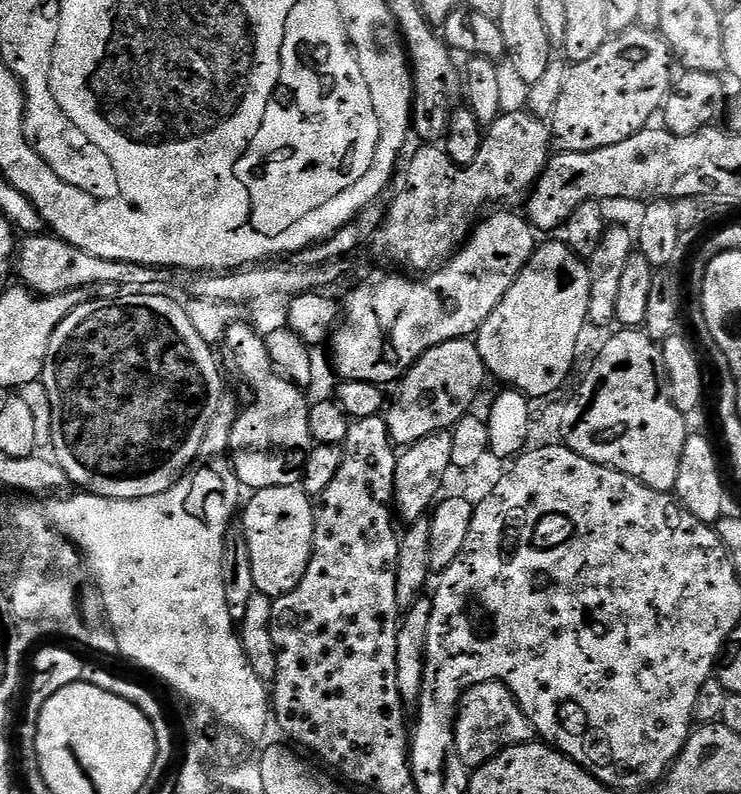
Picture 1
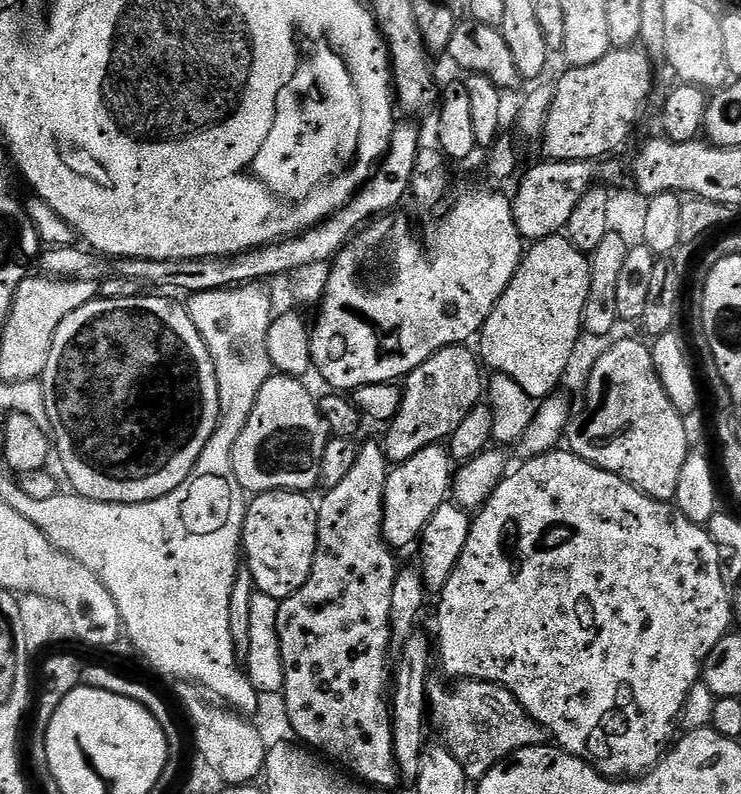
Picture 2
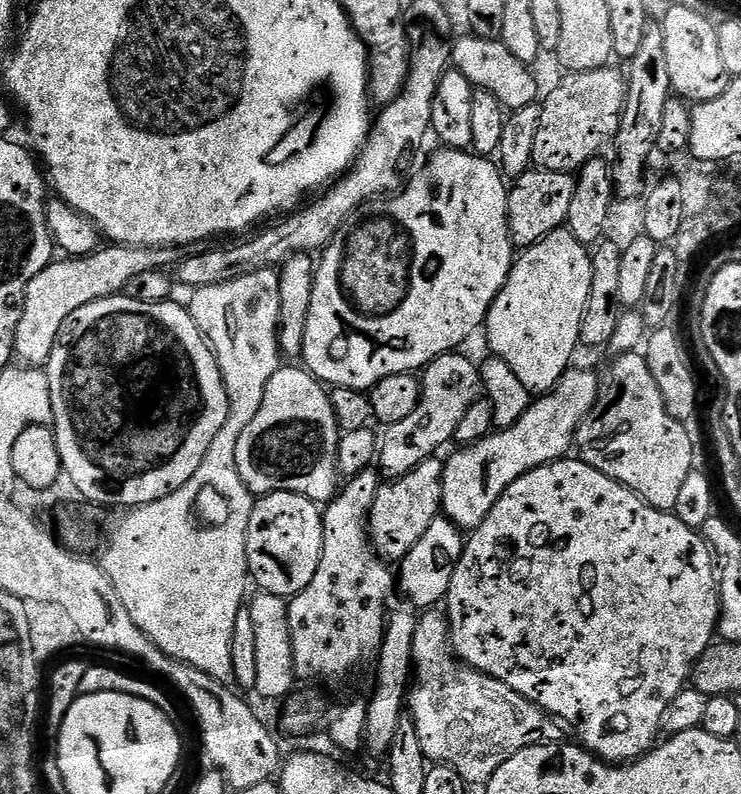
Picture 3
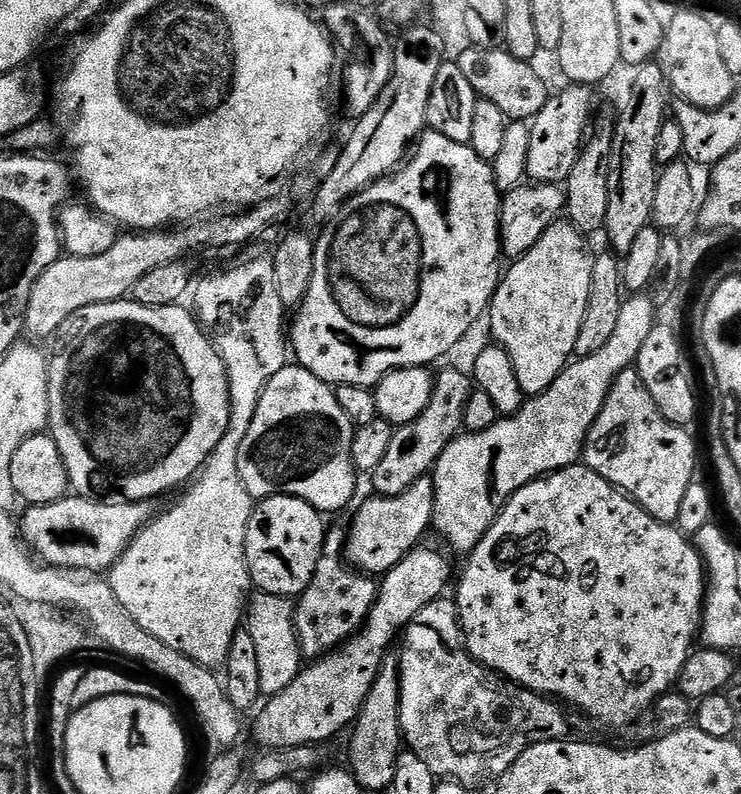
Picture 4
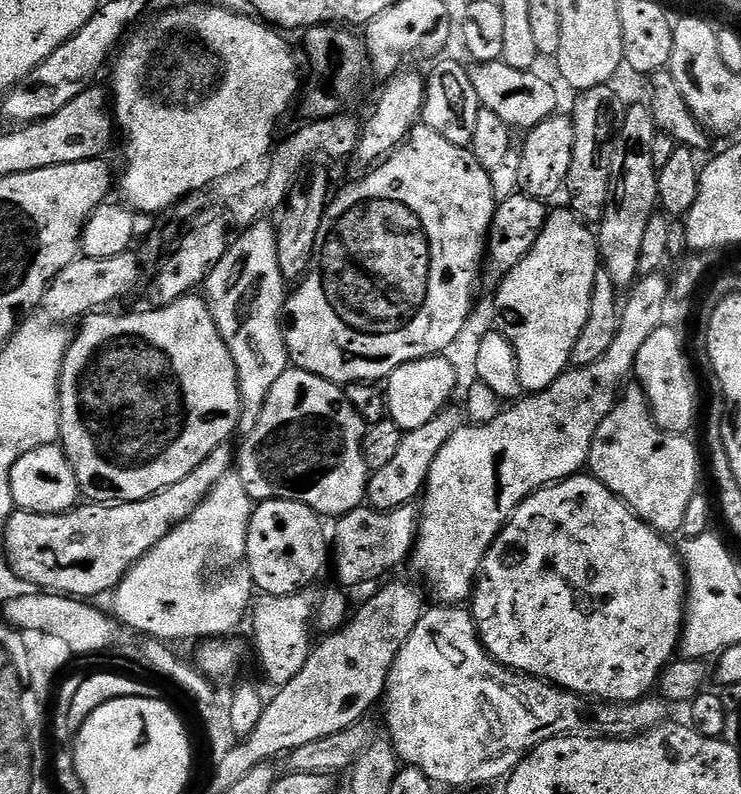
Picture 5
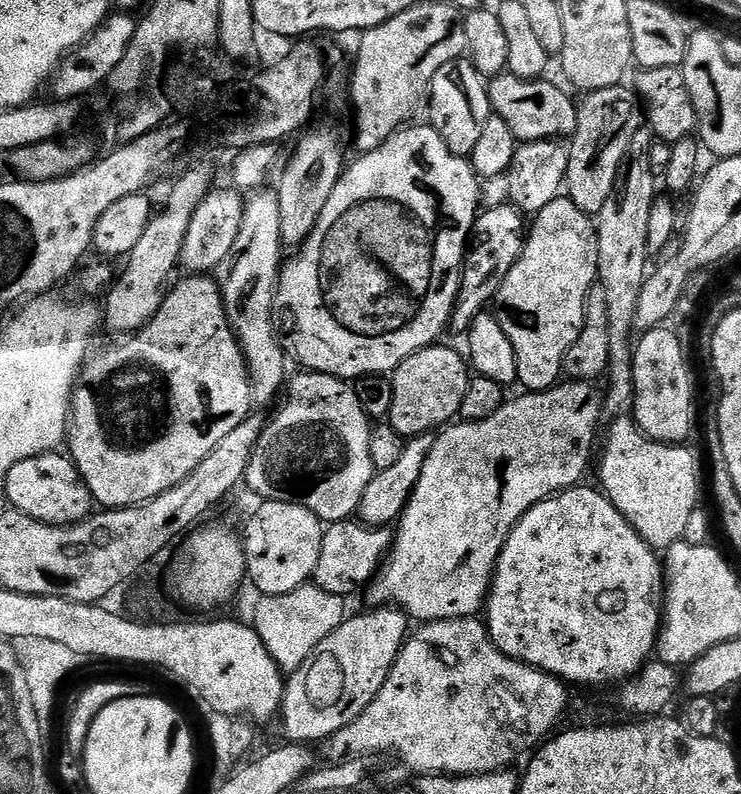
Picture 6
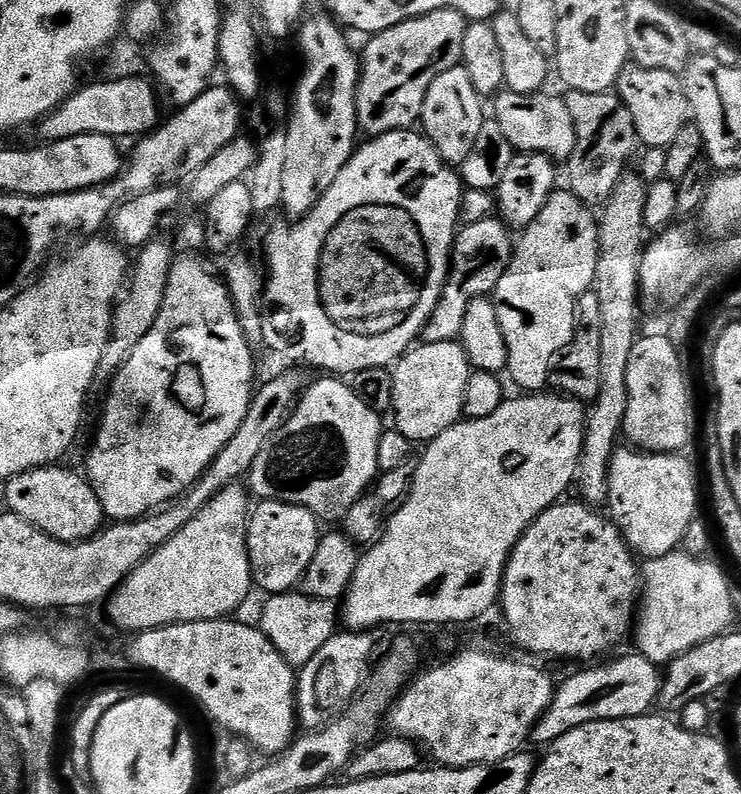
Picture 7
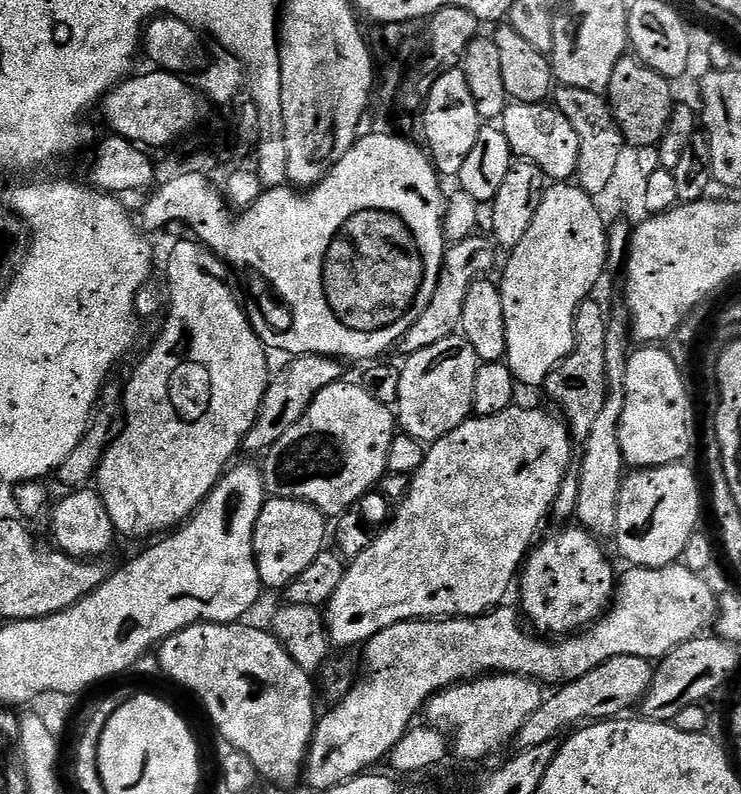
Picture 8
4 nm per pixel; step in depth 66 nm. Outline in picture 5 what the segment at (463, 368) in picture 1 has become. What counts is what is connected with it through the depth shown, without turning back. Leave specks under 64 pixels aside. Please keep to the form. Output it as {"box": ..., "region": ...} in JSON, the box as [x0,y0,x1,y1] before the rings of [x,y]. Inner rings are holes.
{"box":[366,406,462,512],"region":[[[449,406],[434,418],[430,418],[426,426],[418,426],[418,430],[404,433],[394,458],[389,464],[382,466],[382,470],[369,475],[366,500],[371,507],[377,508],[380,512],[389,512],[398,506],[413,503],[423,493],[424,485],[428,482],[430,466],[434,466],[434,458],[438,458],[438,450],[442,450],[448,439],[462,427],[461,413],[457,409],[456,413],[454,408]]]}

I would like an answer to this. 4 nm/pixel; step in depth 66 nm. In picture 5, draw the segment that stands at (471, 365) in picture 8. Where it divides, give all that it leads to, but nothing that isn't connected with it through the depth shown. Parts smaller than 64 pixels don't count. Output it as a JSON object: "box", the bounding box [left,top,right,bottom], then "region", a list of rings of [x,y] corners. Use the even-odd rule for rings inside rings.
{"box":[386,355,456,433],"region":[[[447,355],[427,356],[414,362],[398,366],[386,377],[386,395],[388,397],[387,419],[393,420],[406,433],[426,426],[430,418],[449,407],[452,395],[456,392],[456,368],[448,361]]]}

